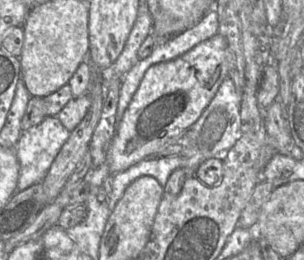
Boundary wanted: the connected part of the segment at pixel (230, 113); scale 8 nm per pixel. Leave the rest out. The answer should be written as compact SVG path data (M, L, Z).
M228 76L223 80L213 99L204 109L199 119L187 130L190 137L190 146L184 149L179 156L148 157L126 170L113 175L112 193L109 202L117 203L123 196L126 188L141 176L152 176L162 186L165 186L170 174L176 169L183 169L187 175L194 172L201 163L209 158L215 158L227 153L242 135L240 119L241 93L236 89L232 79Z

